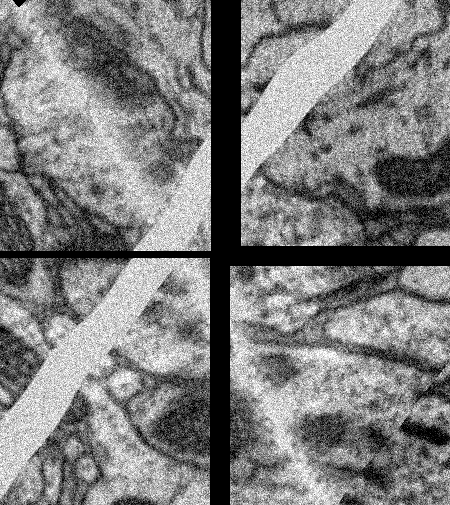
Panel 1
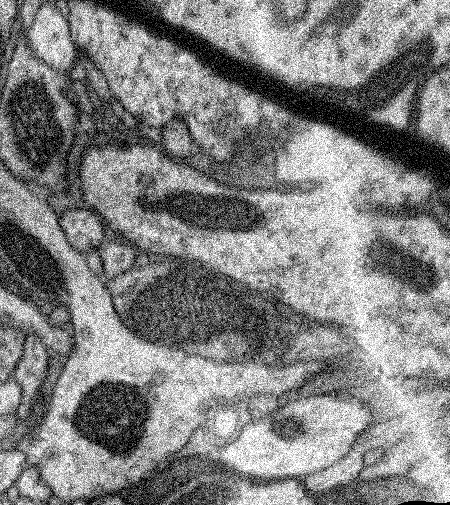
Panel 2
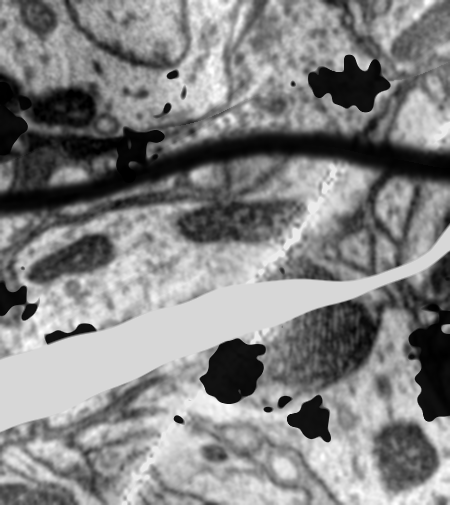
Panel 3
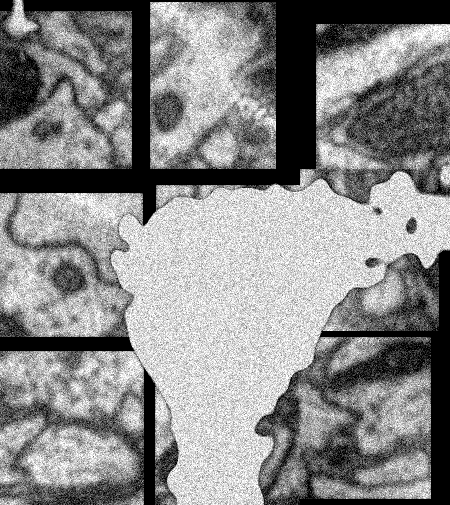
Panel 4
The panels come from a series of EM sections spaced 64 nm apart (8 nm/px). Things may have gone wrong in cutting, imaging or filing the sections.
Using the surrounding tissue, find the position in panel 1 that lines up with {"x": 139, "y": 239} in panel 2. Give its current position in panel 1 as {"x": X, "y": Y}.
{"x": 146, "y": 363}

